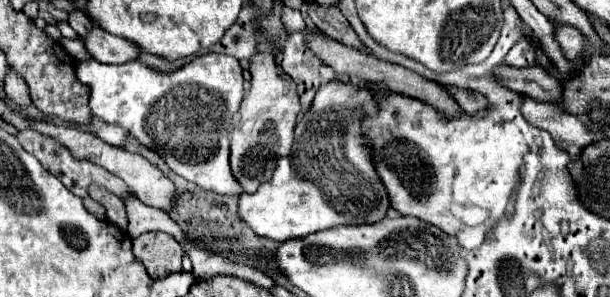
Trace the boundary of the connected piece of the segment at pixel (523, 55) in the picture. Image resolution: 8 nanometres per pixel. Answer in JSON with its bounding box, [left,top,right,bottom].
[505,38,535,68]

